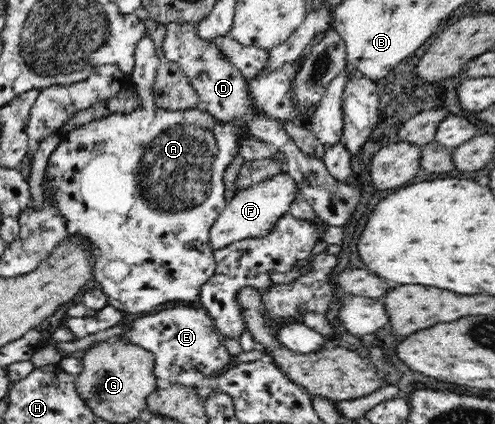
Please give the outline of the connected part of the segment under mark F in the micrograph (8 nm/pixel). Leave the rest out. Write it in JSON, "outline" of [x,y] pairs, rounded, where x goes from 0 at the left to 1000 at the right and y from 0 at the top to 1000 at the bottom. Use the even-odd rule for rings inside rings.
{"outline":[[[578,406],[562,408],[545,417],[545,425],[529,427],[517,439],[477,455],[465,476],[453,488],[444,509],[432,519],[420,547],[420,573],[428,599],[453,590],[477,568],[493,568],[497,561],[533,557],[554,538],[554,524],[584,500],[584,486],[606,462],[602,436]]]}

